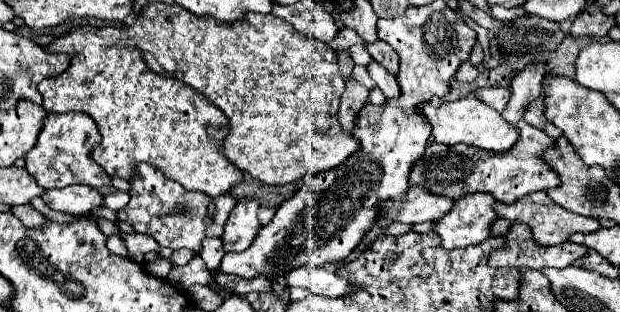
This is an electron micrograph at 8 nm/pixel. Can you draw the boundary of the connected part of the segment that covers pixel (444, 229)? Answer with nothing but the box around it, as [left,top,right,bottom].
[436,194,498,248]

